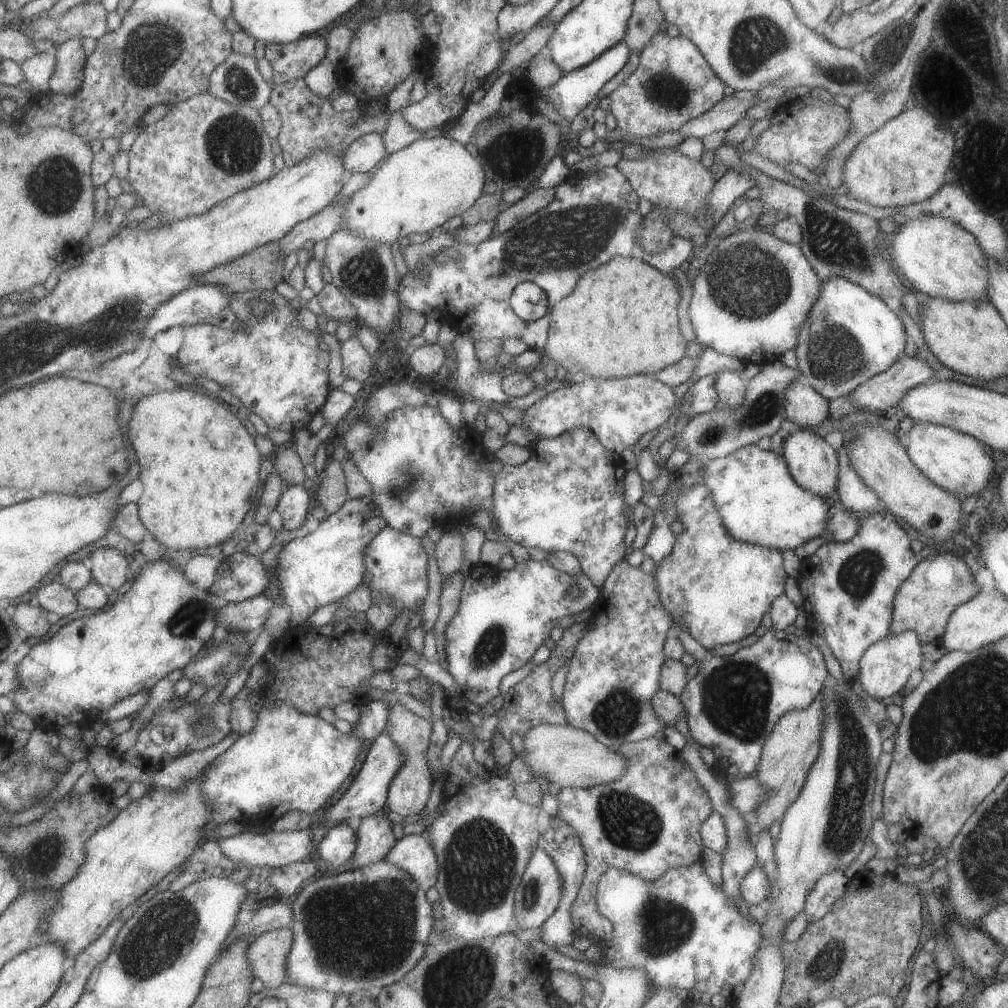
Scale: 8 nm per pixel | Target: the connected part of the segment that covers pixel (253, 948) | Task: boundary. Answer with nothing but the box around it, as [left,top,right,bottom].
[247,929,293,989]

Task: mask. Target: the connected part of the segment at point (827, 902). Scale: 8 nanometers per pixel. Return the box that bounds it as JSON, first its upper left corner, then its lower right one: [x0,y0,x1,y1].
[803,870,848,922]

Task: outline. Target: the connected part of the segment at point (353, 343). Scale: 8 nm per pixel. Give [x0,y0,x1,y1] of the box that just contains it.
[341,333,373,383]

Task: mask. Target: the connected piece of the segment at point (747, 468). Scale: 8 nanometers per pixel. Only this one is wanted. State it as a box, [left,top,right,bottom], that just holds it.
[669,444,830,551]

